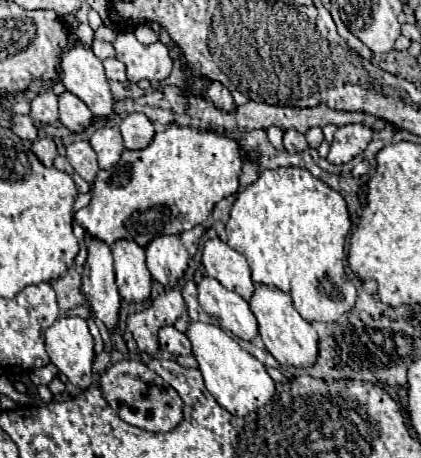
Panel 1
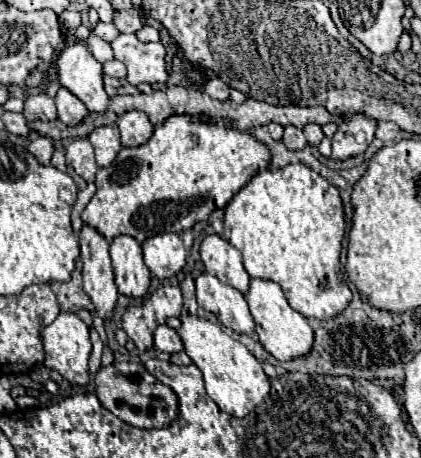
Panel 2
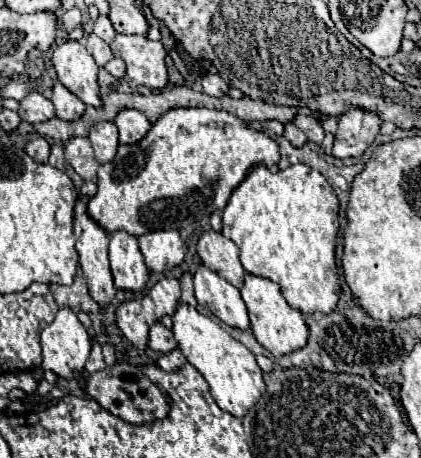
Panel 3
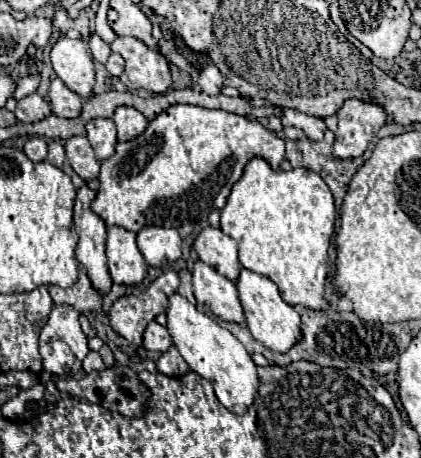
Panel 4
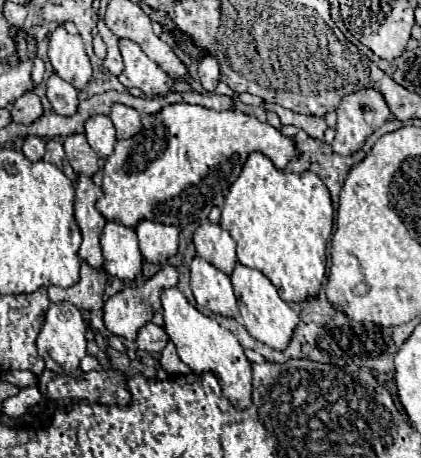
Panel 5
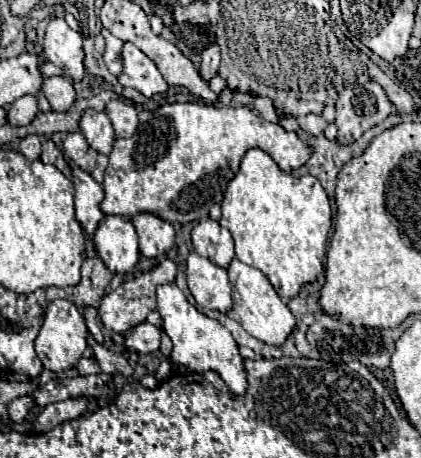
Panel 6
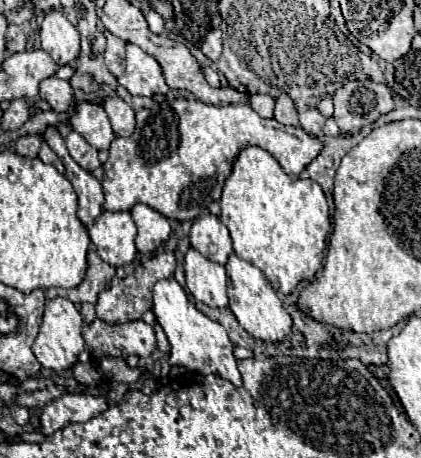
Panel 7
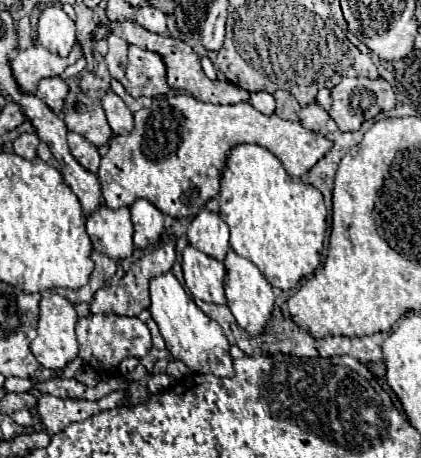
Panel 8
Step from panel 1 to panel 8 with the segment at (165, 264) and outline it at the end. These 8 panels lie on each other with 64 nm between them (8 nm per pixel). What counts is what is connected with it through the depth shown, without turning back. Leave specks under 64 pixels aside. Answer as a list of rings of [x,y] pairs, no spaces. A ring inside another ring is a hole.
[[[140,198],[130,206],[134,224],[134,244],[140,250],[156,244],[164,234],[164,214],[148,200]]]

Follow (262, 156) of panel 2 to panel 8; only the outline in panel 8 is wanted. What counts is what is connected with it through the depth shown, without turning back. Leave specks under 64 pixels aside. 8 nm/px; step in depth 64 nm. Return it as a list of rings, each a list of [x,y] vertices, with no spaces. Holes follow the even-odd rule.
[[[180,94],[180,96],[158,96],[152,100],[150,108],[142,108],[134,112],[134,128],[126,136],[112,136],[108,154],[100,160],[98,168],[98,180],[102,184],[102,196],[108,208],[116,210],[122,206],[130,206],[138,198],[150,200],[160,212],[172,216],[172,218],[184,218],[184,216],[196,216],[196,212],[202,210],[202,206],[218,194],[220,188],[220,176],[224,170],[224,158],[226,152],[242,142],[258,144],[266,150],[270,150],[286,168],[286,172],[292,178],[302,178],[310,172],[310,168],[324,158],[330,148],[332,140],[326,136],[304,128],[300,122],[284,120],[278,114],[262,114],[258,112],[250,102],[240,104],[206,104],[196,100],[194,96]]]

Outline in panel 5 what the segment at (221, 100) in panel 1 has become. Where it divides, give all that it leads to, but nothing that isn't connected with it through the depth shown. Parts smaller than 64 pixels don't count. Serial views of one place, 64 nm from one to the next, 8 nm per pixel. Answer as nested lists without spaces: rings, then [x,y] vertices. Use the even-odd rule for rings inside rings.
[[[208,54],[200,60],[200,66],[198,66],[198,78],[204,86],[206,92],[214,92],[218,80],[220,80],[220,74],[218,74],[218,60],[216,56]]]

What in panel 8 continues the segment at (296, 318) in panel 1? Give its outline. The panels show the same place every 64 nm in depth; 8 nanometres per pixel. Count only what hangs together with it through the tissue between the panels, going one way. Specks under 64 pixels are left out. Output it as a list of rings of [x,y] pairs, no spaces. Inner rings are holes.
[[[230,250],[224,258],[224,268],[226,268],[226,300],[228,308],[232,310],[236,322],[240,328],[244,328],[248,334],[260,334],[264,332],[264,324],[272,314],[274,308],[274,290],[268,284],[268,280],[262,276],[262,272],[246,258],[238,256],[234,250]]]

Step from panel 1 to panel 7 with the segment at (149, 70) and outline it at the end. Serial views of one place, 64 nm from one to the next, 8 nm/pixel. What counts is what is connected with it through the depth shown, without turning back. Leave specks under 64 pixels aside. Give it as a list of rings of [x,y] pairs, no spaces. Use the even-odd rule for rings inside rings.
[[[134,44],[126,46],[126,72],[118,78],[118,82],[132,96],[154,96],[170,90],[158,60]]]

